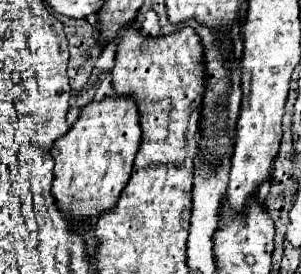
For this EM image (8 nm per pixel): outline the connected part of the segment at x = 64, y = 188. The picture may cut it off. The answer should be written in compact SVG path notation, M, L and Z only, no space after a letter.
M115 96L85 106L71 130L53 144L53 198L57 208L67 214L75 226L81 226L91 216L113 210L127 178L131 178L139 142L141 130L135 102Z

